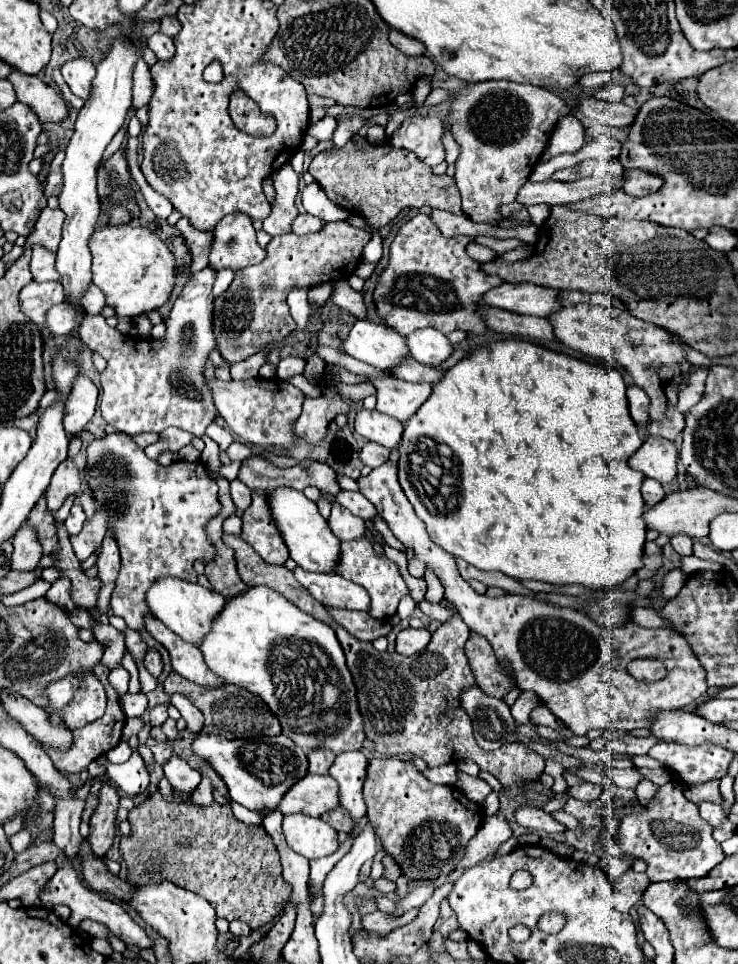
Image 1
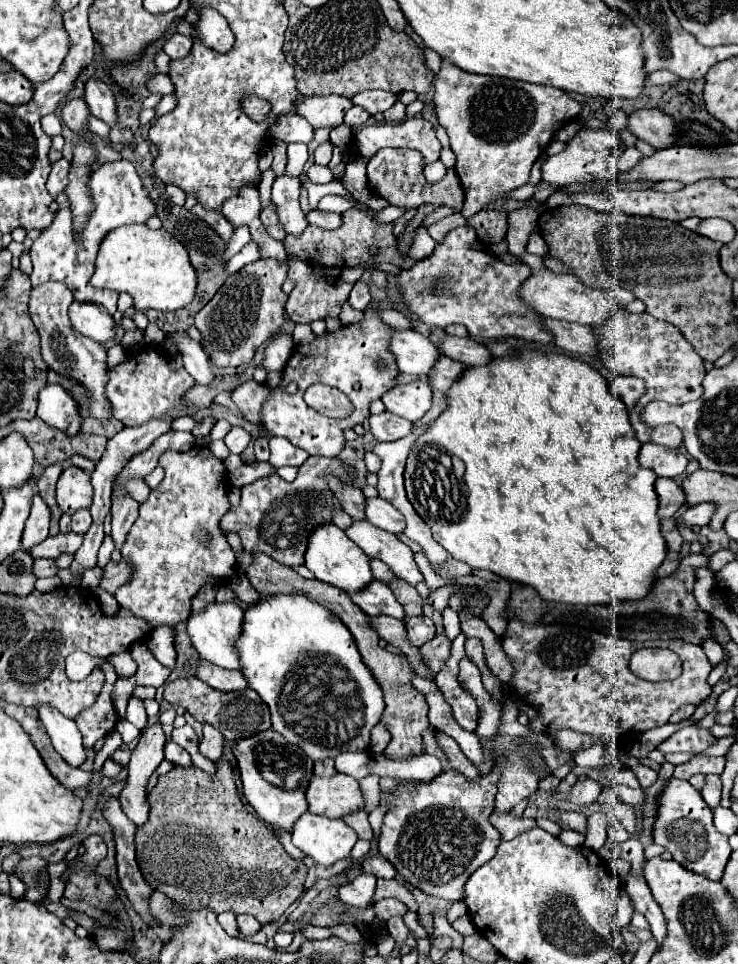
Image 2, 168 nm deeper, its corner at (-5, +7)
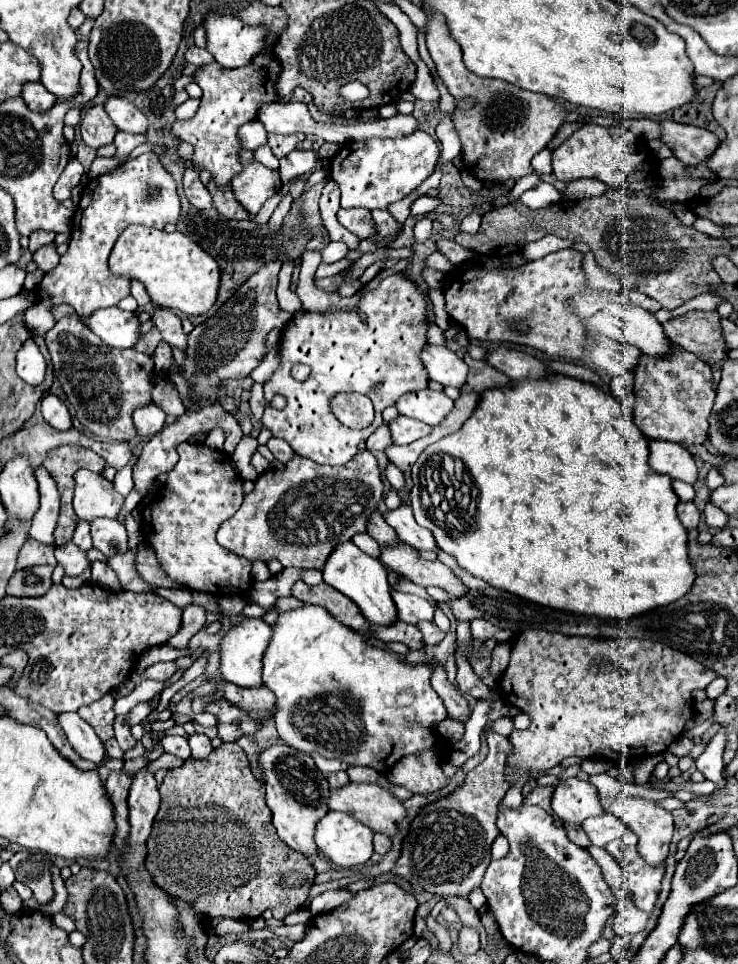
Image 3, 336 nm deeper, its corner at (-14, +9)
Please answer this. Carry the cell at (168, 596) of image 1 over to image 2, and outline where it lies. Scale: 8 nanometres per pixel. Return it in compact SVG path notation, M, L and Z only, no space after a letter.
M213 601L213 603L207 603L205 609L193 611L189 615L189 619L185 621L185 625L187 625L187 635L193 641L193 647L197 649L197 653L203 659L207 659L223 669L241 669L235 649L231 647L231 643L235 643L235 635L239 635L241 621L243 621L243 609L237 603Z

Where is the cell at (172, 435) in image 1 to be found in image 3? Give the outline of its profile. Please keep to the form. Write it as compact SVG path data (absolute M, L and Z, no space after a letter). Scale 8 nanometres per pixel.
M26 539L26 543L22 545L22 549L18 551L16 569L36 567L36 565L52 565L52 567L56 567L54 547L48 547L48 545L40 545L38 541Z

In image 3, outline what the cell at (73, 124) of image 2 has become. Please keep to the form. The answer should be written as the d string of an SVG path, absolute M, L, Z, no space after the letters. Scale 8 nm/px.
M102 105L88 109L88 113L82 119L82 139L88 147L98 149L102 145L110 145L116 133L118 129Z

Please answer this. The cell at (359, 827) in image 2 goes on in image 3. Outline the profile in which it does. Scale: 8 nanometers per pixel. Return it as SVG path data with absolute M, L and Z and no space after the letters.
M376 833L376 835L374 835L374 851L376 851L376 853L386 855L386 853L390 851L390 847L392 847L392 841L390 841L388 837L384 837L382 833Z

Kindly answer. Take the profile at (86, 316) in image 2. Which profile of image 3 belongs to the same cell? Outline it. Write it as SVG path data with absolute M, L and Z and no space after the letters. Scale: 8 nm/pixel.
M118 307L98 309L88 317L88 327L110 347L128 349L134 347L140 335L140 321L134 313L120 311Z

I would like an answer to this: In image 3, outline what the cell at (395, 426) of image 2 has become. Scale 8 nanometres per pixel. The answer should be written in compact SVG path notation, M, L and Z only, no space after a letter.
M400 415L390 423L390 431L392 431L392 439L396 445L408 445L412 441L418 441L418 439L430 435L432 427L424 425L422 421Z

